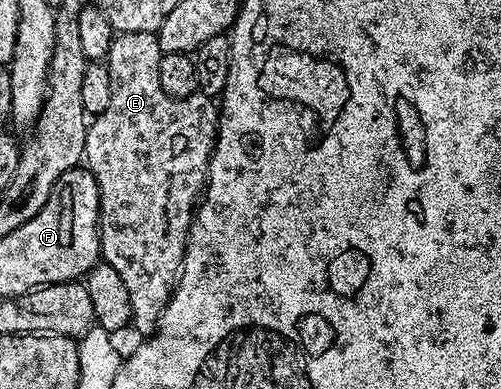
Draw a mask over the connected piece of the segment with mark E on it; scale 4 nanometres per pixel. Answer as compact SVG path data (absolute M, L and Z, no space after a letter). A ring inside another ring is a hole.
M122 32L113 35L106 61L110 74L110 106L106 106L106 110L102 110L102 114L88 124L88 133L84 143L86 167L94 174L100 195L100 255L104 262L114 266L114 270L122 274L122 282L126 282L126 291L130 293L132 324L138 331L144 332L140 334L155 332L160 316L164 313L164 307L168 305L168 299L172 297L172 292L176 289L180 268L184 265L184 251L188 245L188 232L192 228L192 217L198 207L204 185L208 182L208 163L216 145L216 131L220 129L220 110L213 97L203 96L198 90L193 96L174 98L166 94L166 90L162 90L162 82L158 82L158 62L161 55L160 43L155 32Z

